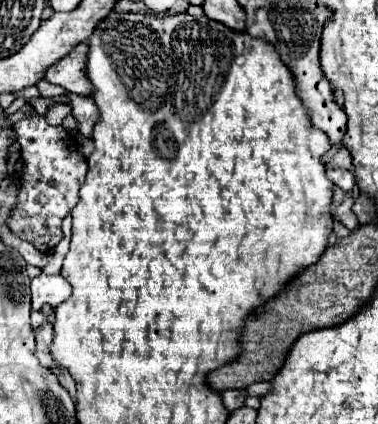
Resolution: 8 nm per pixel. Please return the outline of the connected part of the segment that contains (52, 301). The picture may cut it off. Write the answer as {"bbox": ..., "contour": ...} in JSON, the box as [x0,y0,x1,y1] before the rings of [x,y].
{"bbox":[31,273,71,311],"contour":[[[41,273],[31,281],[33,309],[41,311],[43,305],[57,307],[71,295],[71,285],[61,275],[45,275]]]}

